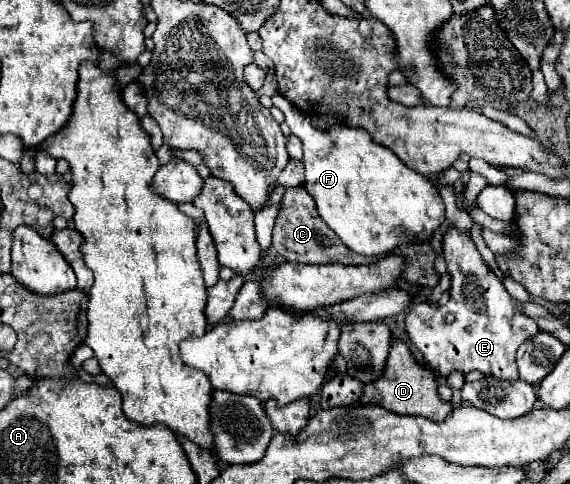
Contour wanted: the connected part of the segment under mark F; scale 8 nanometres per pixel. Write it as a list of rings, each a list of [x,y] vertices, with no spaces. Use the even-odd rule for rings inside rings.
[[[273,95],[273,105],[285,113],[285,123],[291,133],[297,135],[303,143],[303,165],[305,165],[305,189],[313,195],[321,219],[341,237],[341,241],[359,255],[381,255],[391,251],[401,243],[421,243],[427,241],[433,231],[445,221],[445,203],[431,183],[429,177],[409,169],[391,149],[375,143],[369,133],[361,127],[333,125],[327,131],[319,131],[309,123],[309,113],[289,105],[281,95]]]

